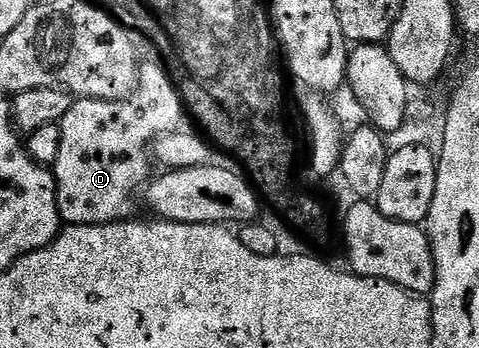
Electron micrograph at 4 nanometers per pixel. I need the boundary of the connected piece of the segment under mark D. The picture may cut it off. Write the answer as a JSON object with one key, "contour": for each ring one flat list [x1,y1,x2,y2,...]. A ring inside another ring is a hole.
{"contour":[[158,60,151,61,142,66,139,71,139,84,135,86,134,93,129,97,123,98,121,101,106,101,105,99,89,99,81,97,72,100,69,111,63,116,58,127,61,131,61,151,57,151,57,159,53,163,53,172,55,174,55,194,57,195,57,211,59,212,60,222,67,225,108,225,114,221,126,221,132,216,131,213,135,209,135,201,131,198,131,193,135,193,144,188,148,184,149,178,152,176,151,165,153,166,153,157,149,150,154,146,156,137,162,133,173,133,180,128,179,125,185,121,185,110,183,108,183,98,178,89,175,88,171,74]]}

